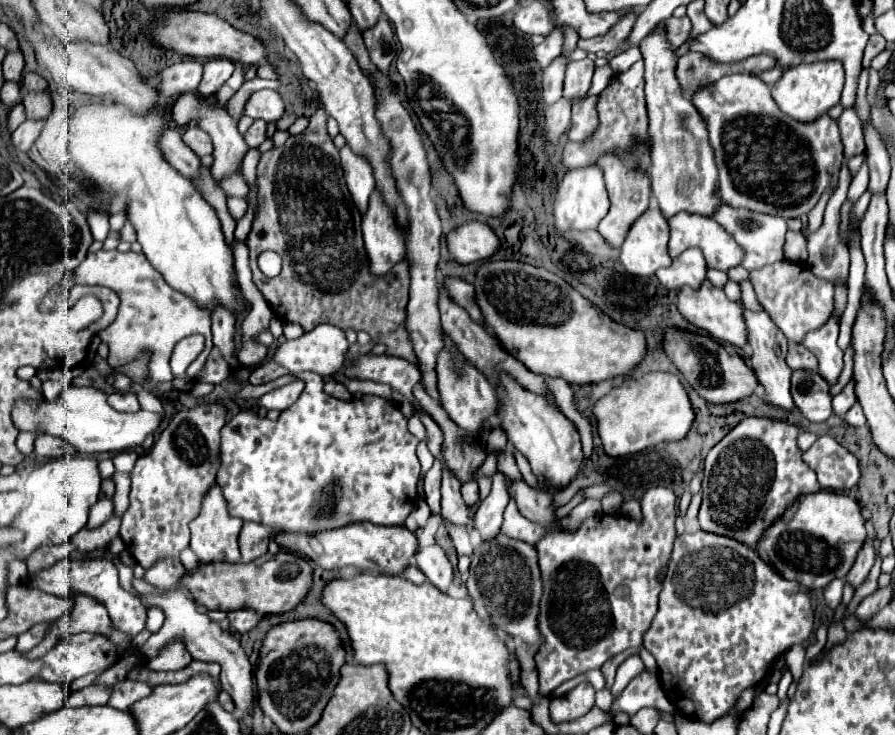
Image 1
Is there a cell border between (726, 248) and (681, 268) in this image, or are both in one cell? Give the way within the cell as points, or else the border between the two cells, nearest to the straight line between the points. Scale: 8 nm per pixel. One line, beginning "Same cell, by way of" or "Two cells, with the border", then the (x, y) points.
Two cells, with the border (672, 259), (676, 258), (677, 256), (679, 256), (679, 254), (682, 254), (685, 250), (688, 250), (689, 248), (698, 248), (703, 253), (708, 268)

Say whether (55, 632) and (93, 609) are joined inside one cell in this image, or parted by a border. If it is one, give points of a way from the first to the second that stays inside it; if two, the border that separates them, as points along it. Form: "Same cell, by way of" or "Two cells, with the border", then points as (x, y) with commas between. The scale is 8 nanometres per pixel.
Same cell, by way of (69, 630)

